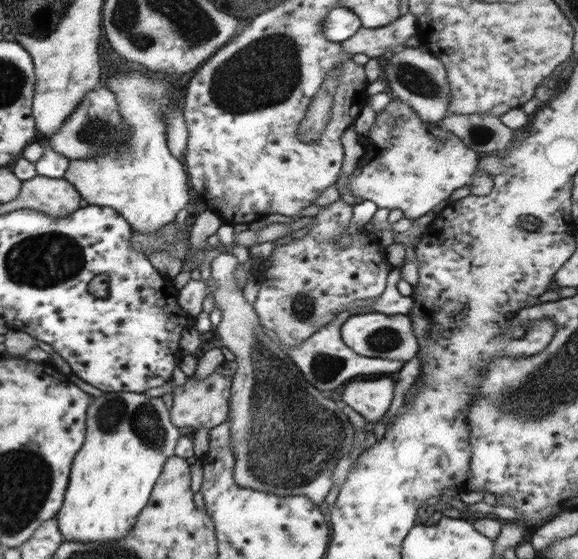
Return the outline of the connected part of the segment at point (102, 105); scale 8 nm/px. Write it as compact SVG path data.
M100 86L93 91L87 92L83 101L64 119L61 129L58 129L48 138L51 147L69 159L83 159L96 156L106 151L119 153L122 146L129 141L130 127L118 112L116 95L106 87Z

